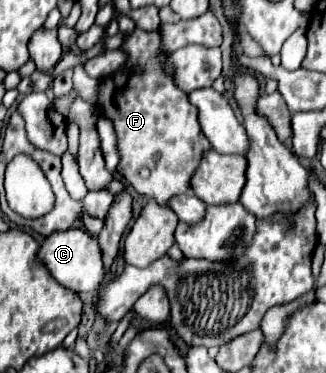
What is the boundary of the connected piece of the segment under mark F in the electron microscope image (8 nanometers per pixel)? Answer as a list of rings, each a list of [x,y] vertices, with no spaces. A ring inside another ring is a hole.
[[[135,28],[121,50],[127,54],[127,60],[119,70],[99,82],[97,106],[99,112],[115,126],[119,150],[117,172],[139,194],[155,198],[159,204],[167,204],[171,196],[189,190],[189,178],[203,152],[211,146],[199,128],[197,108],[189,104],[187,94],[179,90],[175,78],[165,70],[169,54],[161,50],[161,32]],[[101,86],[117,86],[115,94],[109,98],[111,106],[105,106]]]

